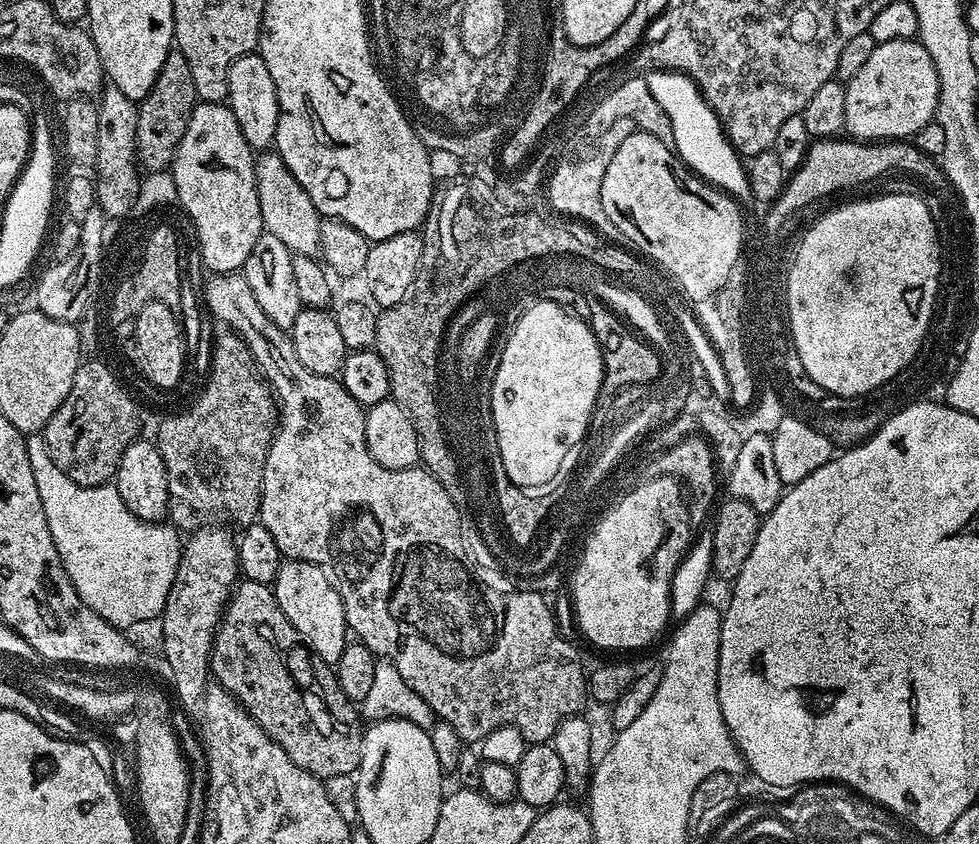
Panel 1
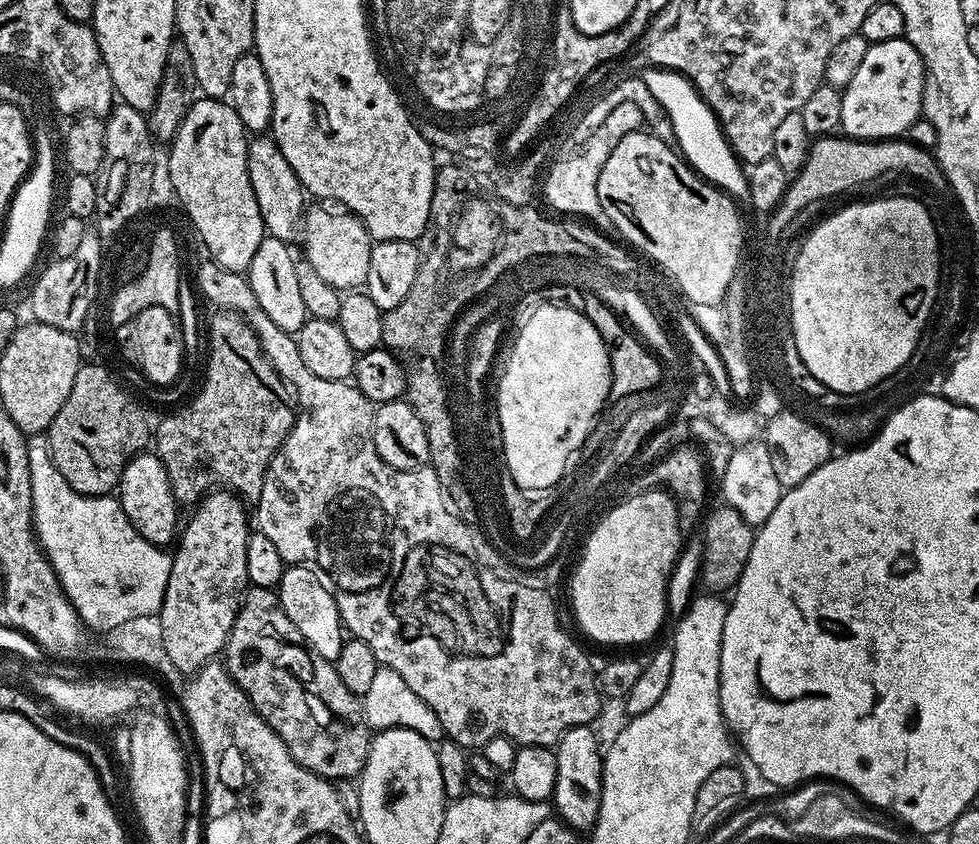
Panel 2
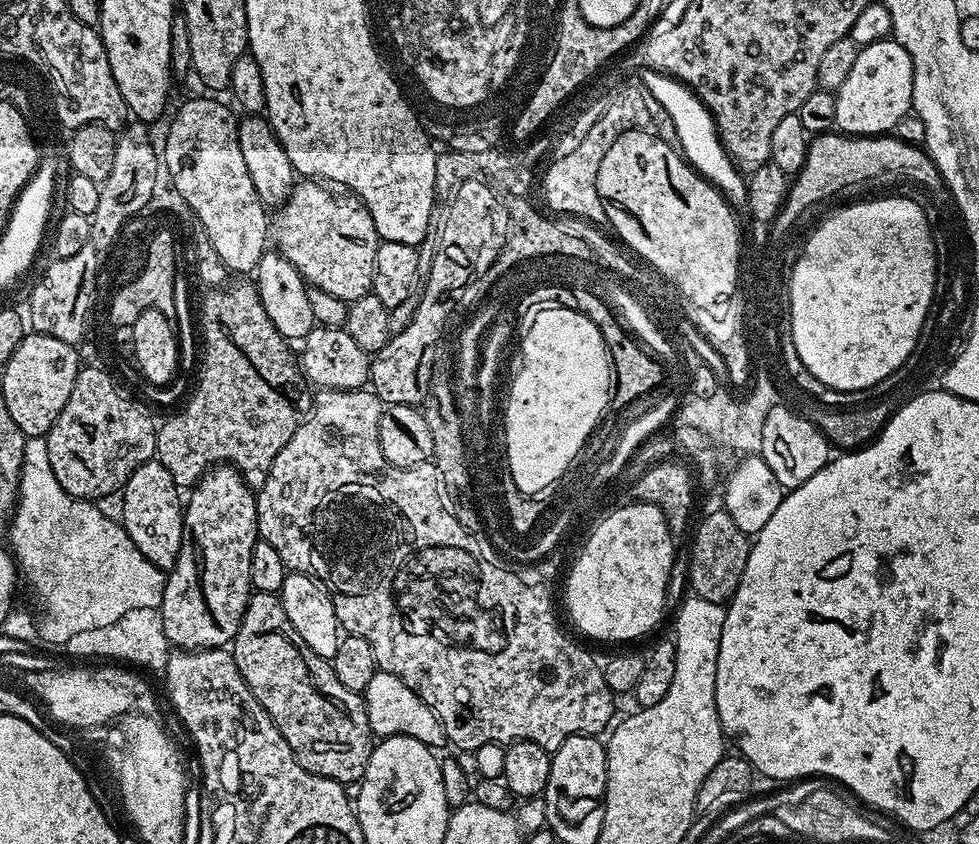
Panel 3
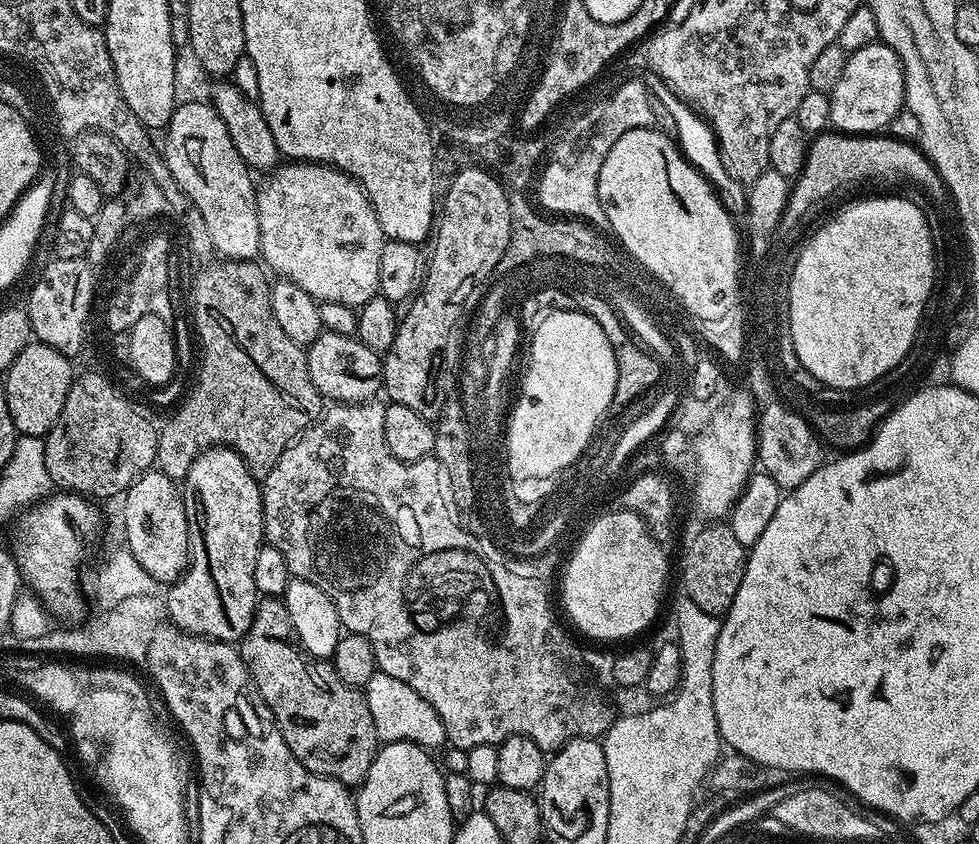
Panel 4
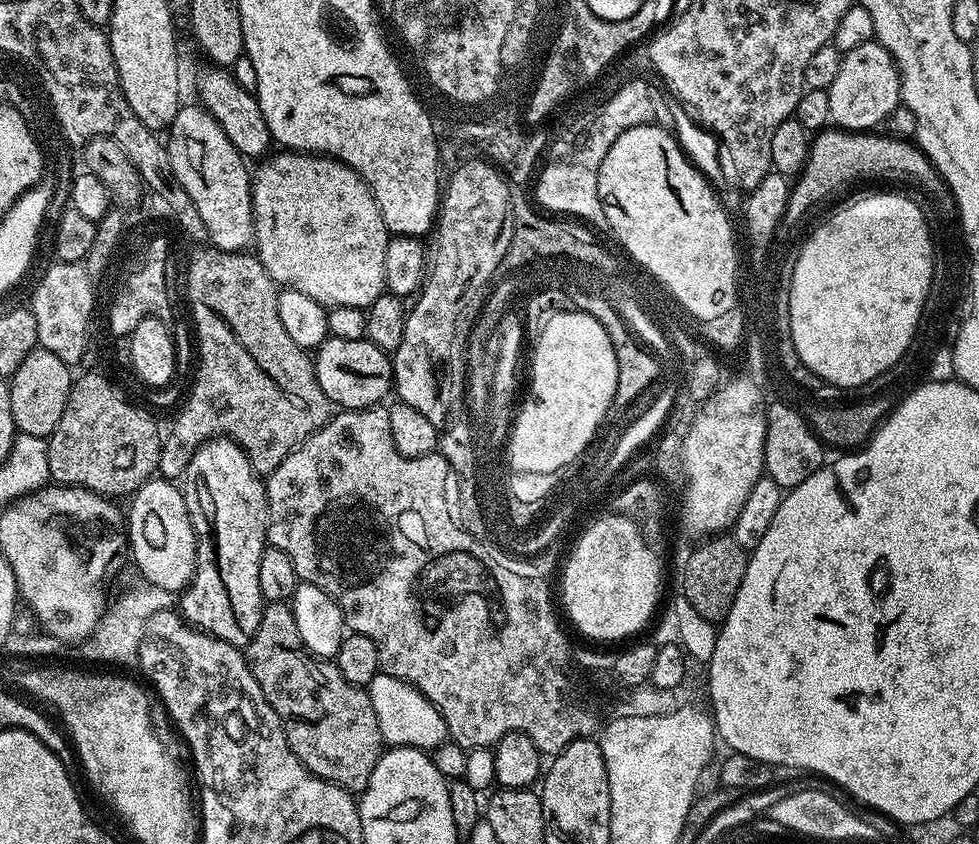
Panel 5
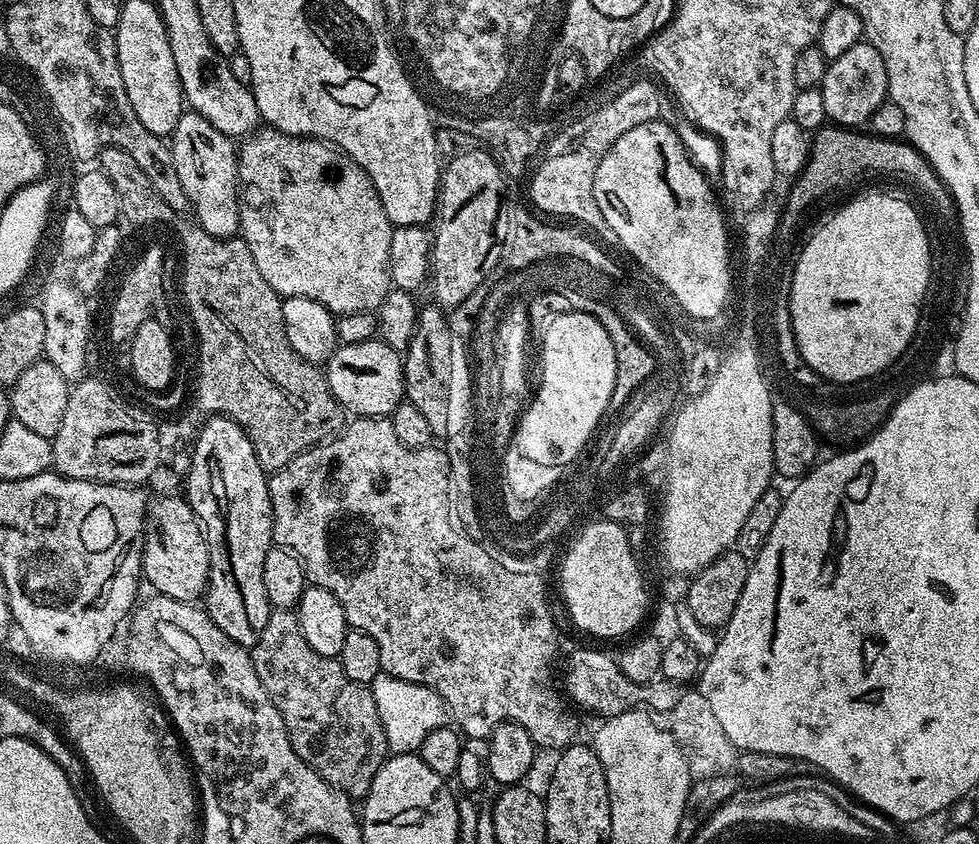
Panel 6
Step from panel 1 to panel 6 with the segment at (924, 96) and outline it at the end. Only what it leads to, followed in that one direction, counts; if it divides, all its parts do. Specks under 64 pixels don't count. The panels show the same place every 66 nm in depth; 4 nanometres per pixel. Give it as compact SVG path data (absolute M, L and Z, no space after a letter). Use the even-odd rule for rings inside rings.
M859 42L829 63L819 88L822 90L828 120L833 125L867 125L874 112L888 100L886 62L872 44Z

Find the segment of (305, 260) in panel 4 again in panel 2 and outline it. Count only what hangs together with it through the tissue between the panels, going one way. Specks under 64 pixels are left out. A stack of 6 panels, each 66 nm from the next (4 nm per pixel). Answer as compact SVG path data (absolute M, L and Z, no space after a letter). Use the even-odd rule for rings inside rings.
M309 207L302 221L302 241L304 240L303 259L318 270L323 280L330 286L341 290L360 290L364 288L366 274L370 270L370 250L374 243L372 235L360 221L359 216L344 210L327 212L327 207Z

